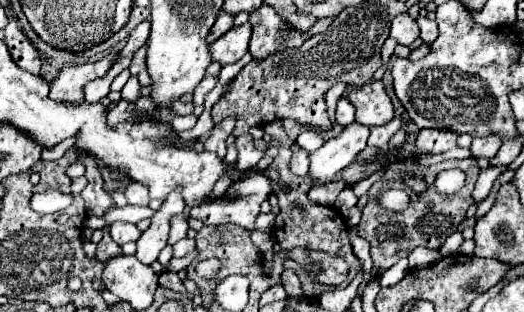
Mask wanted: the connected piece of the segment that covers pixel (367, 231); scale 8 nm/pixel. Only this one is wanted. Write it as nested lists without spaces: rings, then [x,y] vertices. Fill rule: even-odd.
[[[464,159],[458,161],[458,169],[466,173],[466,185],[454,193],[452,197],[434,195],[434,189],[428,189],[422,197],[410,199],[410,207],[406,207],[402,213],[388,213],[380,205],[368,199],[368,205],[362,211],[362,221],[358,225],[358,235],[370,241],[370,255],[372,255],[372,275],[382,275],[386,269],[390,269],[398,259],[408,257],[416,247],[428,247],[428,249],[440,249],[442,243],[456,231],[458,223],[464,219],[466,207],[472,203],[472,189],[478,179],[480,167],[476,159]]]

